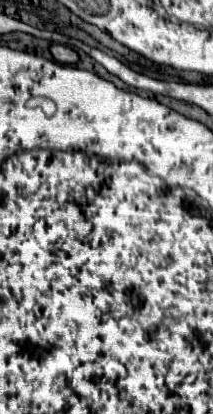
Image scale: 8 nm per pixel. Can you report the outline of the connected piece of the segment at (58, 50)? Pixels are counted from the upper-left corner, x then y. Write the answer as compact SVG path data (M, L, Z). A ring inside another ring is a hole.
M51 45L51 53L63 65L77 65L79 63L77 51L71 49L71 47L67 47L67 45Z

